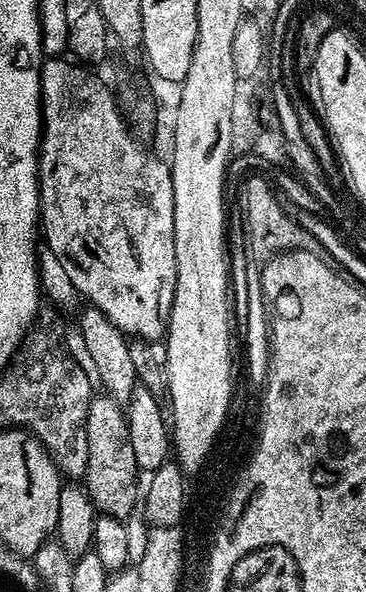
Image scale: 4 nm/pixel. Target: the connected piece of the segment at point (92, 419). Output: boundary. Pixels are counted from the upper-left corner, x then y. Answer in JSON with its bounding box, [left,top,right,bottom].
[84,394,140,520]

